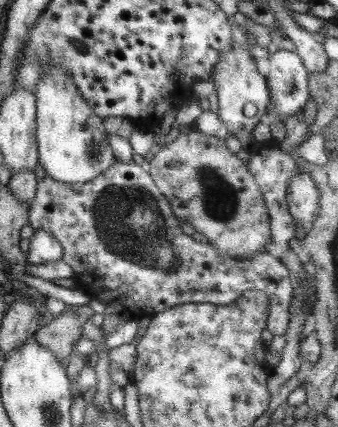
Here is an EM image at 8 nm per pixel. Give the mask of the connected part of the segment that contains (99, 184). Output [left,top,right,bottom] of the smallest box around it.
[27,160,294,338]

